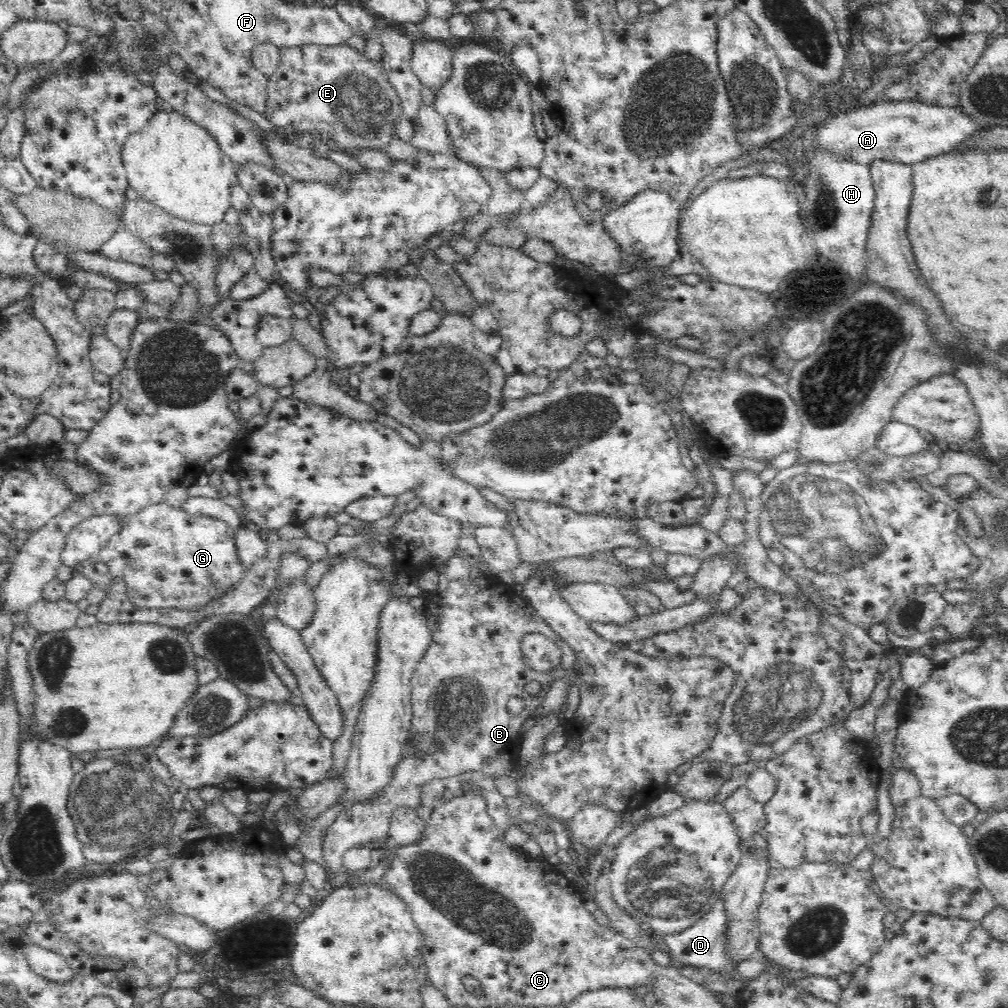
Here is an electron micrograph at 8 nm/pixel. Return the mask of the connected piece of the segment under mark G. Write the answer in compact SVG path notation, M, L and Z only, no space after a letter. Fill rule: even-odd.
M163 500L150 503L123 522L122 528L107 540L93 555L74 566L75 571L86 576L95 589L110 593L115 581L122 579L126 585L126 597L138 609L180 609L204 611L222 598L246 577L247 568L238 555L235 530L224 520L212 515L190 513L184 507L170 506Z

